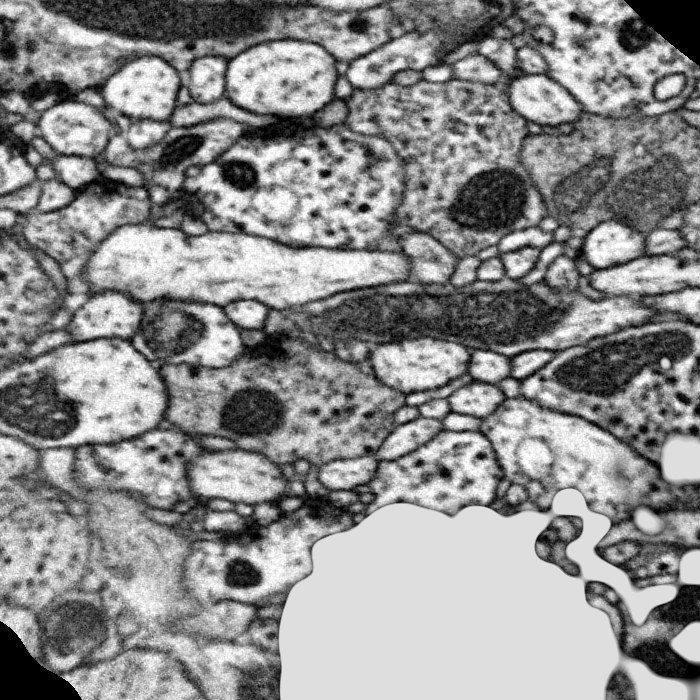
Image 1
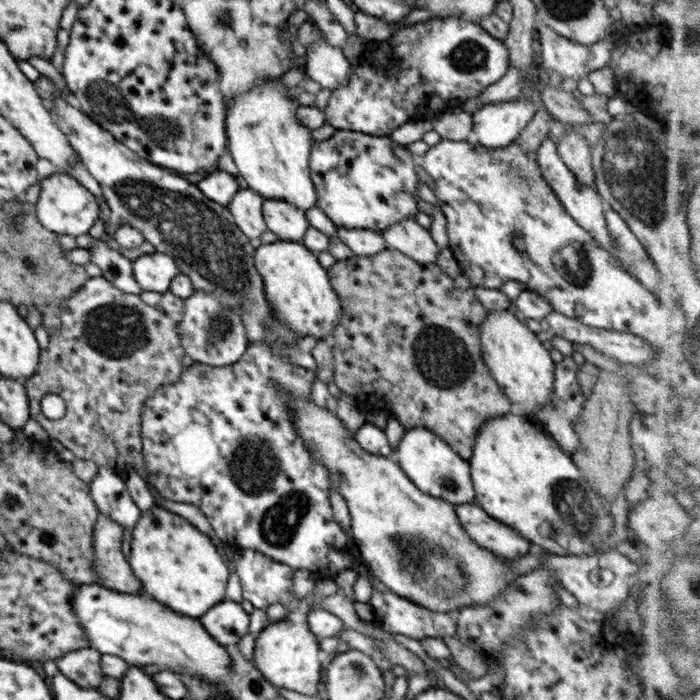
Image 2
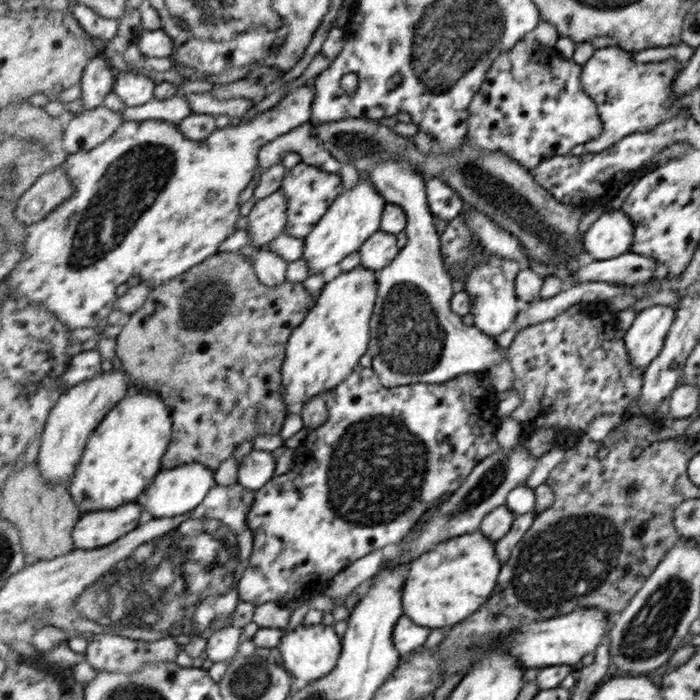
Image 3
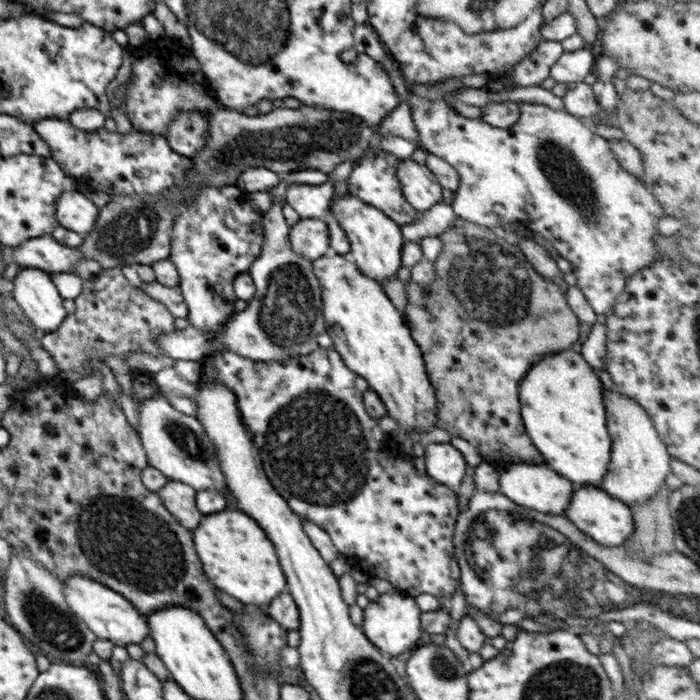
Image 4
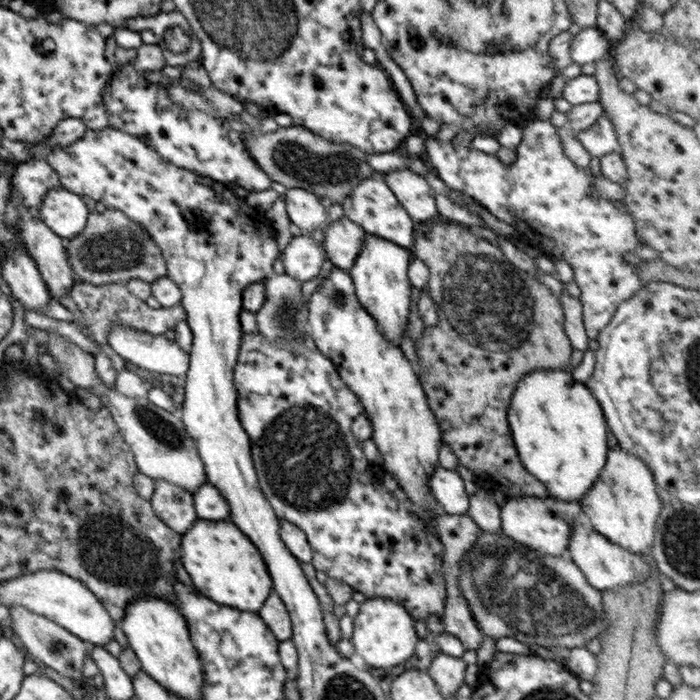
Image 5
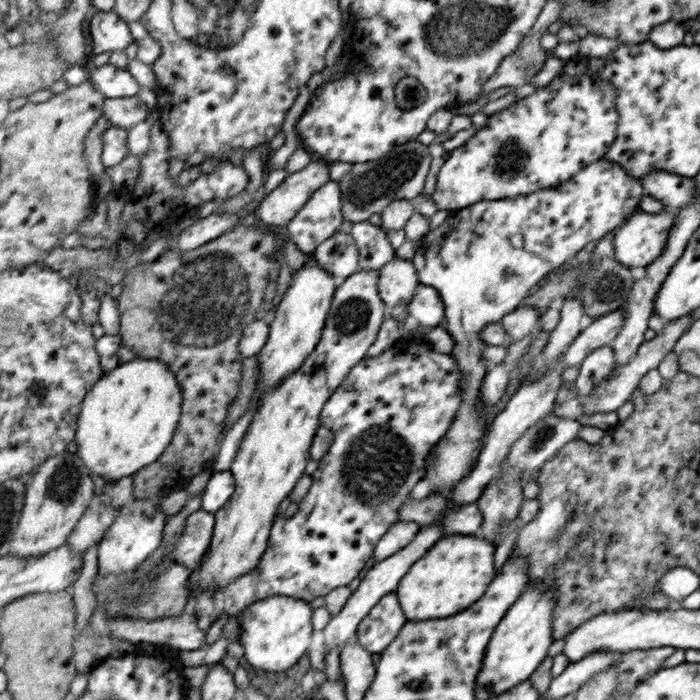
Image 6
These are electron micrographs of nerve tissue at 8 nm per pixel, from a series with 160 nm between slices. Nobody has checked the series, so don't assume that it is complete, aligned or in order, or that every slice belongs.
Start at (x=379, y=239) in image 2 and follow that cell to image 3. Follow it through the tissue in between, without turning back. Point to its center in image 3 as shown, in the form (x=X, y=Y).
(x=270, y=270)

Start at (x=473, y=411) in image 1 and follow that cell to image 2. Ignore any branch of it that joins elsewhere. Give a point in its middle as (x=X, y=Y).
(x=290, y=224)

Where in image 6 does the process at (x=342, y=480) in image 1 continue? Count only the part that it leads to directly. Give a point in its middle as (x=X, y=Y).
(x=282, y=203)

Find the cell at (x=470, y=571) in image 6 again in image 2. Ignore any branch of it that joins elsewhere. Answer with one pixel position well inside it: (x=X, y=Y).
(x=180, y=567)

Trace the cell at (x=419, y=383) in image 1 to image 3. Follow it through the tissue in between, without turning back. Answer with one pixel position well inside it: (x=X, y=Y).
(x=327, y=344)

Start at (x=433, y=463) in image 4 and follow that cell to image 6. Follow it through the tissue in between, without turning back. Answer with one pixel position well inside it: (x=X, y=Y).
(x=219, y=489)

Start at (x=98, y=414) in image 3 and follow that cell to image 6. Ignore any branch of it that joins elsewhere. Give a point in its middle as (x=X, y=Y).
(x=61, y=489)

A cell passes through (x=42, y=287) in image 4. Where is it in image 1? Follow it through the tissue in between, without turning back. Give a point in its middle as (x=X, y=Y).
(x=539, y=99)

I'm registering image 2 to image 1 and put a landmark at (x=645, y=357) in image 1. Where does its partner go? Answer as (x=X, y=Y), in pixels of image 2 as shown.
(x=135, y=112)

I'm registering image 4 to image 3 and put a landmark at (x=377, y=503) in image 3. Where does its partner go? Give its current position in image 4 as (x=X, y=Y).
(x=317, y=485)

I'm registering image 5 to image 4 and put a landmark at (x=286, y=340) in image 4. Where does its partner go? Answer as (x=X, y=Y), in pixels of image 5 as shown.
(x=282, y=354)

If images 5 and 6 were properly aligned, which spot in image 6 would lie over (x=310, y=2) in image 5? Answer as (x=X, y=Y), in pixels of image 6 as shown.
(x=401, y=15)

